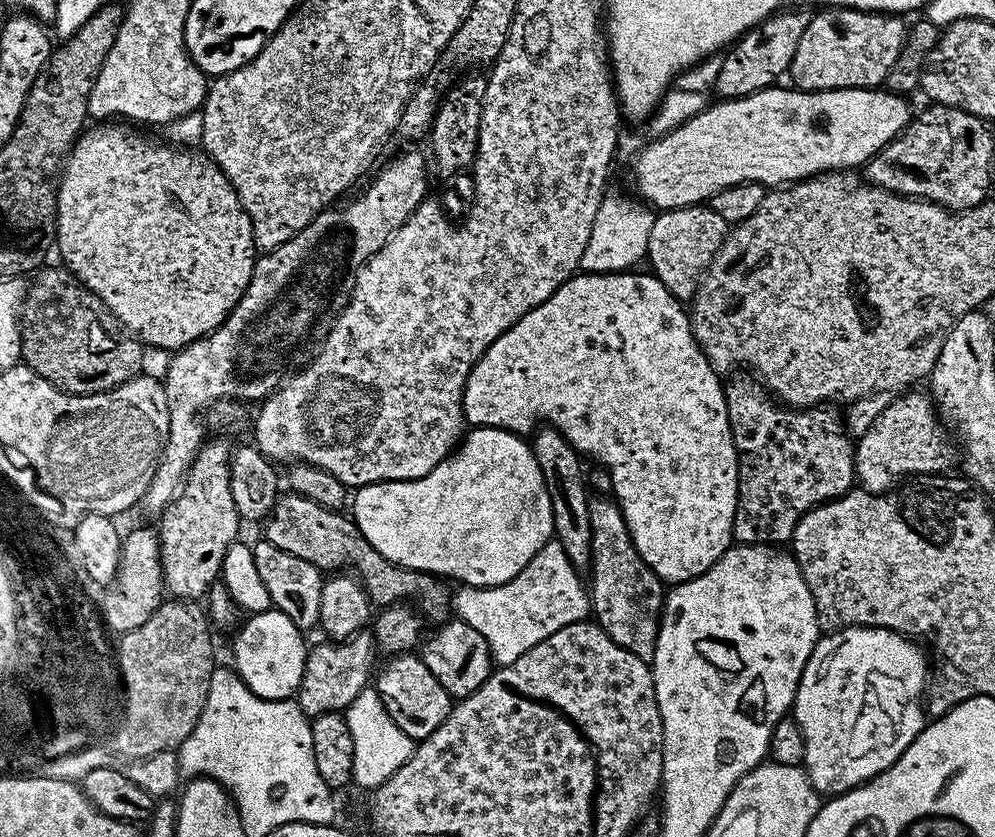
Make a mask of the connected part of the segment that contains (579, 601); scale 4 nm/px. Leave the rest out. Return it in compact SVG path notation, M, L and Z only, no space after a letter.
M553 538L510 582L493 588L461 587L461 592L454 596L454 612L482 634L493 661L503 666L522 658L526 650L550 638L554 630L562 630L562 626L570 626L589 615L590 596L580 576L570 558L566 558L560 541Z

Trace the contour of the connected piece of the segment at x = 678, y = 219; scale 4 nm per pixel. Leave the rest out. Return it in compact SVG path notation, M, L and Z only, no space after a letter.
M691 204L688 208L661 211L651 227L647 267L651 275L657 276L662 286L666 286L666 290L670 290L670 294L674 294L677 300L691 301L700 289L700 281L703 280L714 254L722 246L729 231L730 225L719 214L714 214L711 206Z

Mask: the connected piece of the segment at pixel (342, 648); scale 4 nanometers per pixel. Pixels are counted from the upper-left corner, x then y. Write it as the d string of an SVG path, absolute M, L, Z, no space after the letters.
M371 631L355 632L345 640L323 643L316 645L313 643L308 649L298 693L300 709L309 718L327 712L347 710L350 702L354 702L354 698L358 698L358 694L369 687L370 677L374 672L374 667L372 668L374 641Z

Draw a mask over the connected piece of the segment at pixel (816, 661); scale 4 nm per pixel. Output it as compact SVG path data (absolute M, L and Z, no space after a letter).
M837 628L821 635L816 641L814 650L802 670L802 678L796 687L796 693L792 699L790 709L791 719L800 727L800 733L804 739L803 769L808 773L809 782L815 786L821 794L839 794L857 788L860 784L866 784L873 780L880 772L887 772L890 765L914 742L914 738L924 728L926 717L924 708L920 705L920 699L924 696L924 687L928 684L928 660L925 649L915 639L903 636L901 632L892 632L888 628Z

